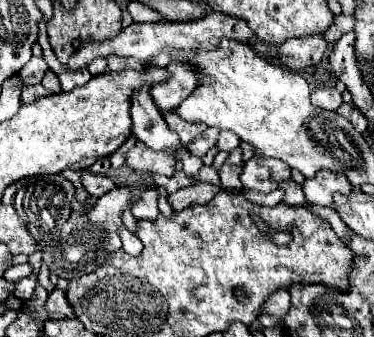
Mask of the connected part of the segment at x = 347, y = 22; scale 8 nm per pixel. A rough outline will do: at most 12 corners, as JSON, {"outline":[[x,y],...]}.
{"outline":[[335,16],[335,22],[323,32],[329,44],[339,40],[355,26],[353,16]]}

